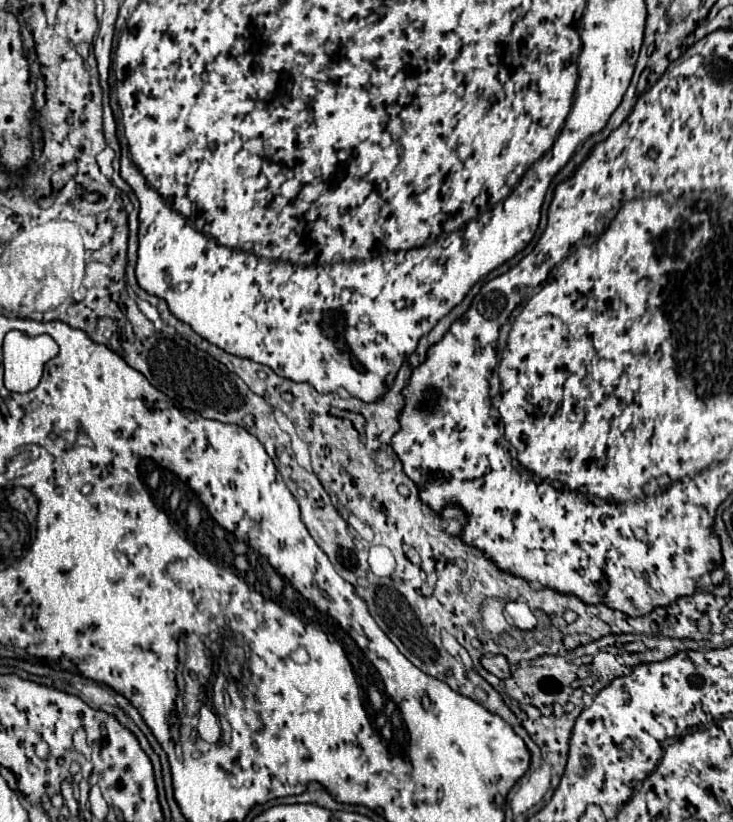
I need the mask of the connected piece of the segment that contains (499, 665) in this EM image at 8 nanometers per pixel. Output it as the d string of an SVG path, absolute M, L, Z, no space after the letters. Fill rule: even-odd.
M491 655L491 657L483 657L483 659L481 659L481 663L483 663L483 667L485 667L489 673L497 675L499 679L507 679L507 677L511 675L511 665L509 665L509 661L507 661L507 657L505 657L505 655Z

